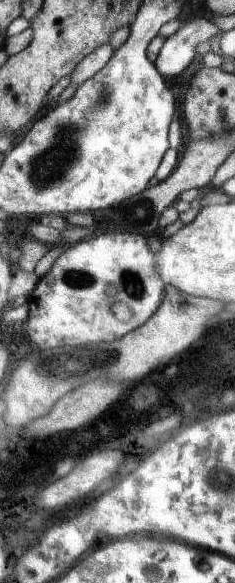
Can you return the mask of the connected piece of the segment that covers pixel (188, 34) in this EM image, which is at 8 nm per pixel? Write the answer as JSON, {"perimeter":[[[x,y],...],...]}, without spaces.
{"perimeter":[[[191,16],[178,28],[178,31],[168,36],[158,50],[154,60],[155,68],[167,78],[177,76],[197,57],[193,51],[196,44],[205,41],[217,32],[215,25],[199,16]]]}

